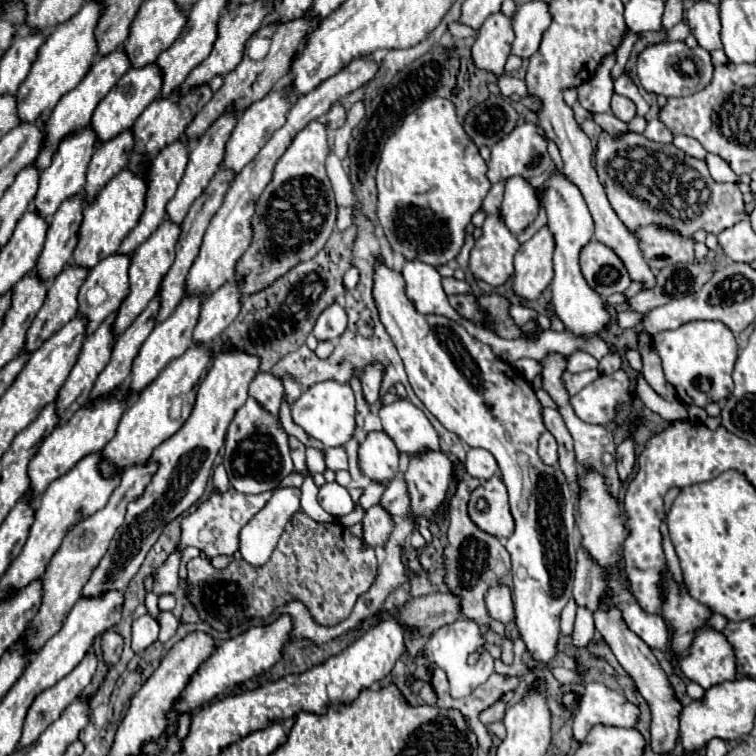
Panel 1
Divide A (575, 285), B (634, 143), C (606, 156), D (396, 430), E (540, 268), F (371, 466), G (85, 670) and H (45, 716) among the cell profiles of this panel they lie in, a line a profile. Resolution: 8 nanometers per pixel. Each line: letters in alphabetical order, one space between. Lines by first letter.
A
B C
D
E
F
G H

